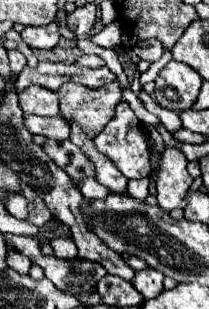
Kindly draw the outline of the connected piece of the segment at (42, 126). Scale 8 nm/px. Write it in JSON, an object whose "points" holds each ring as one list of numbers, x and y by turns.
{"points":[[25,115,25,127,31,129,35,135,45,135,49,139,65,141,69,139,69,125,61,115,57,117,39,117,39,115]]}

